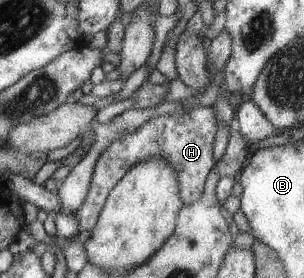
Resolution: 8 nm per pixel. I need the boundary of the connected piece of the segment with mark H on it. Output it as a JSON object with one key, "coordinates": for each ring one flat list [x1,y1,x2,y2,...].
{"coordinates":[[200,107,186,114,162,115,154,117,143,124,133,135,126,135,114,141,100,155,95,164,91,187,84,204,75,212,79,221,80,234,84,230,94,228,103,204,116,183,140,161,147,161,152,157,166,157,176,169,180,196,185,205,194,204,204,192,207,176,215,167,213,142,217,133,217,118,212,107]]}

